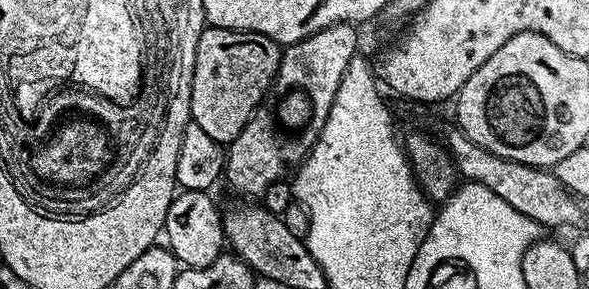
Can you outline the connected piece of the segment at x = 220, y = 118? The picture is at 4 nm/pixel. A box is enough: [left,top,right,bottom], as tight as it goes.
[191,27,281,143]

